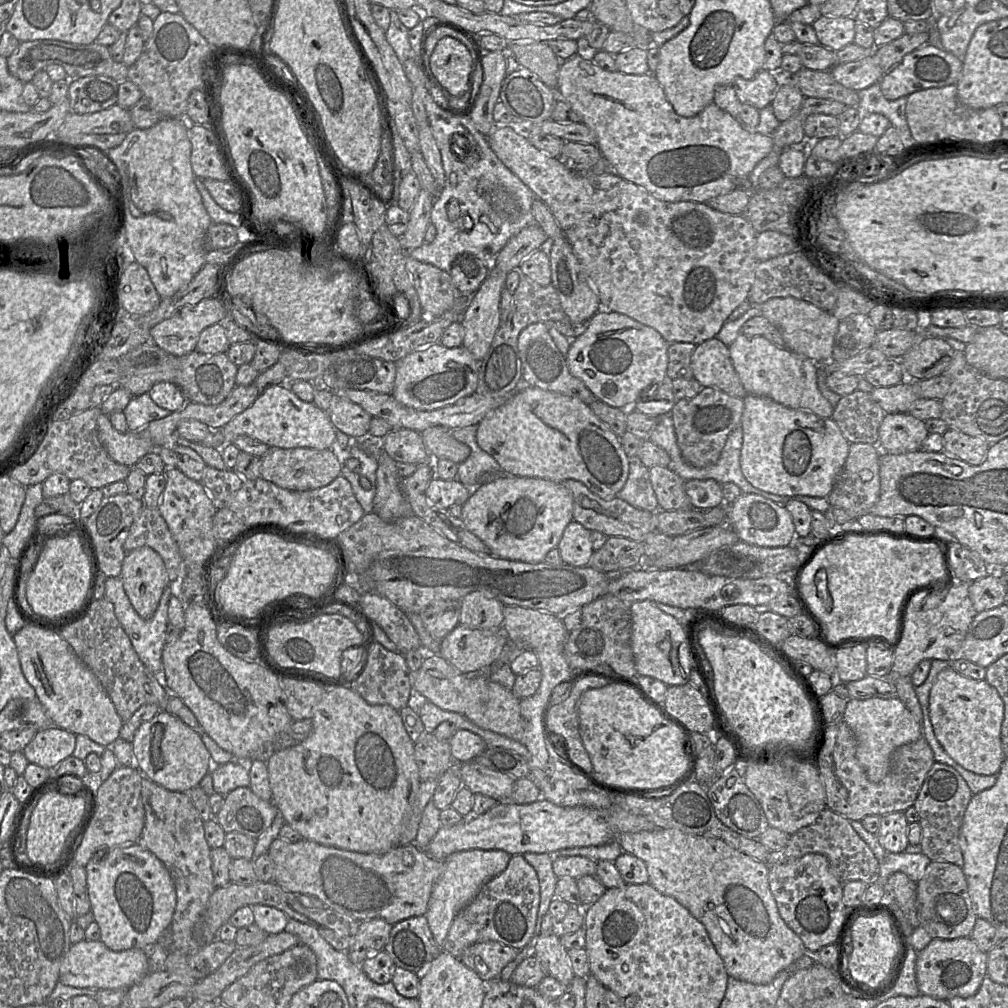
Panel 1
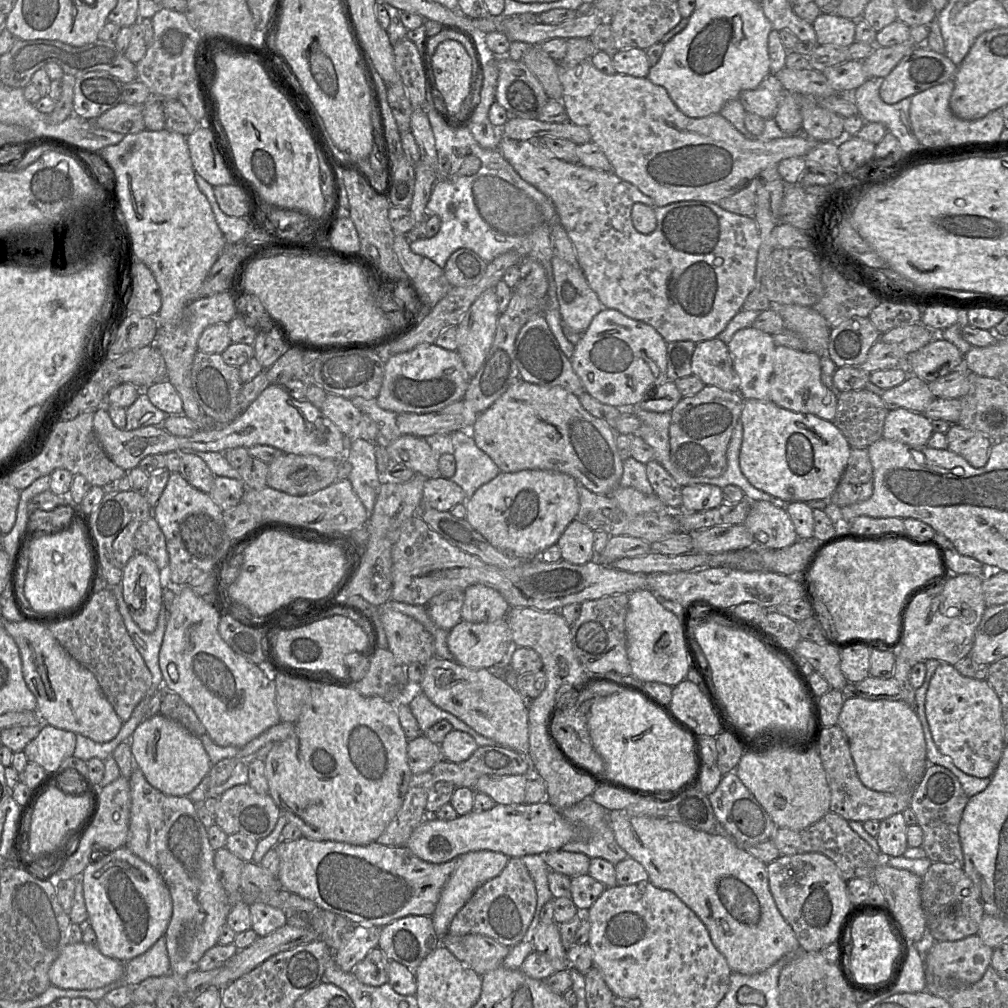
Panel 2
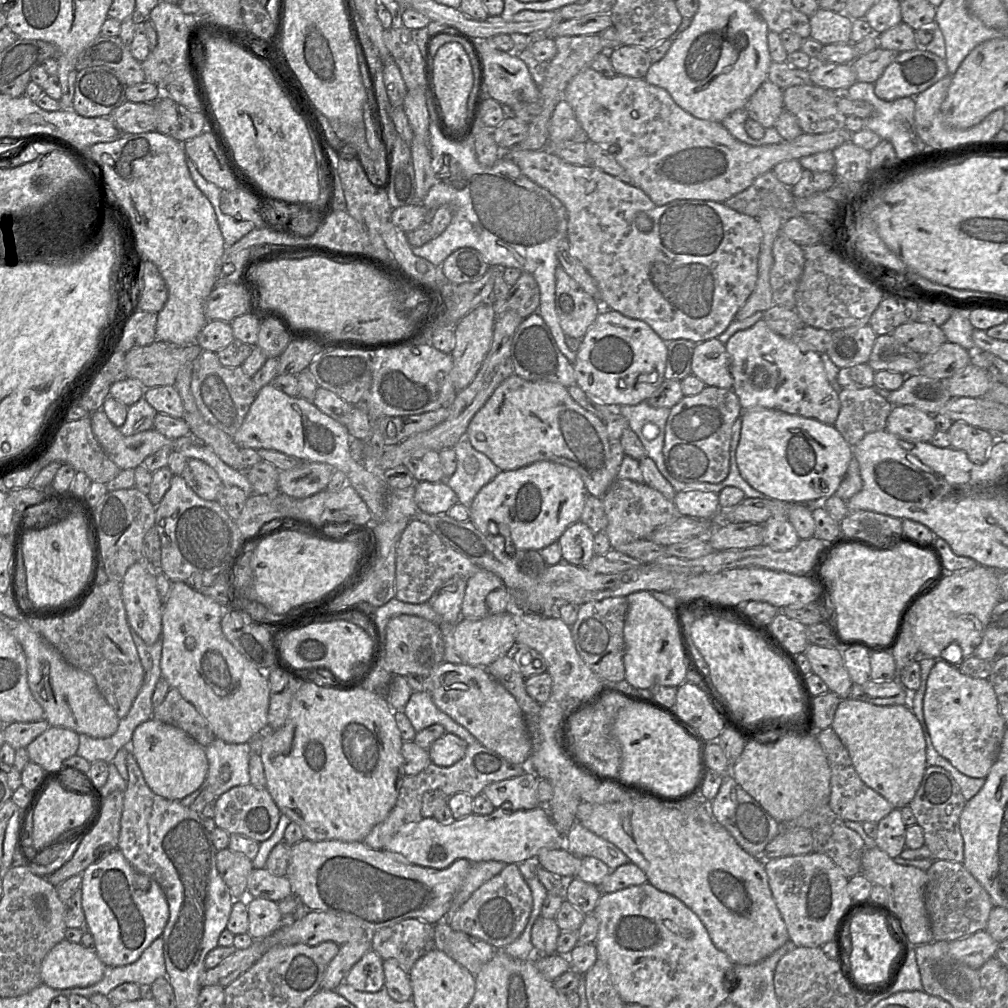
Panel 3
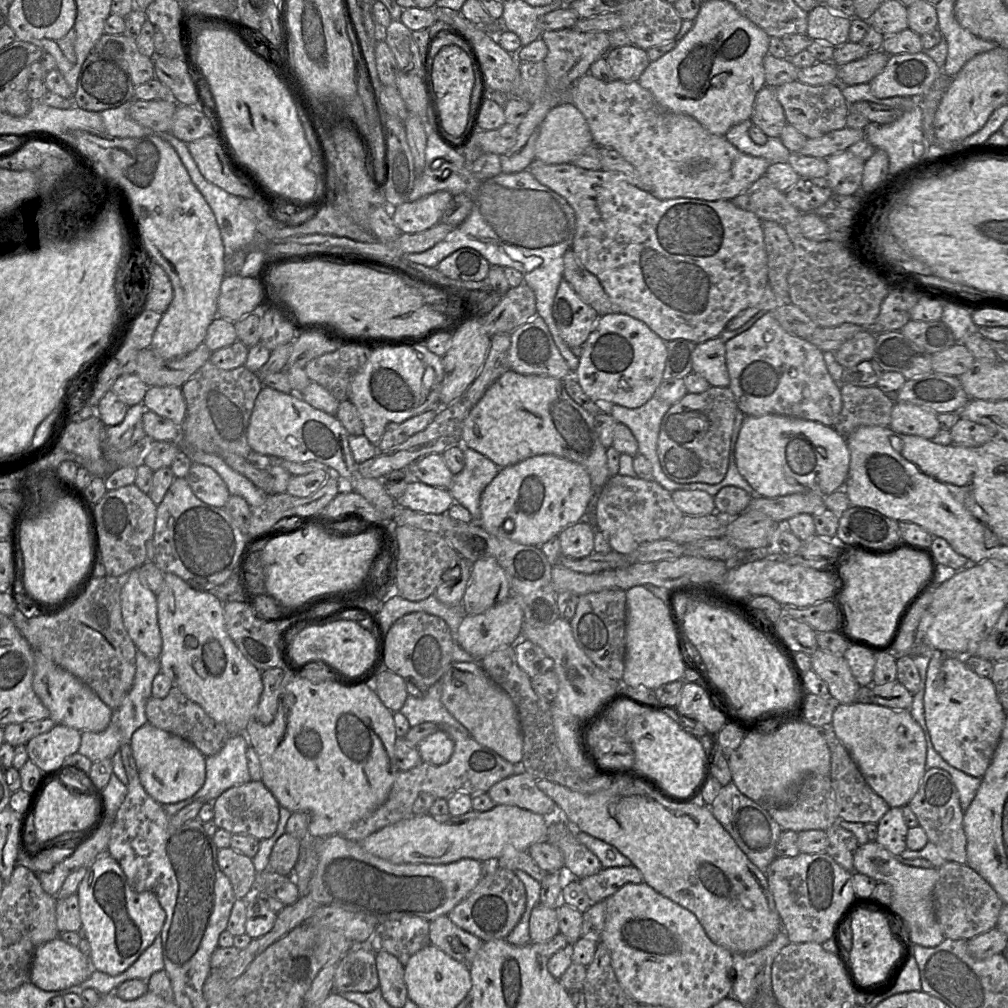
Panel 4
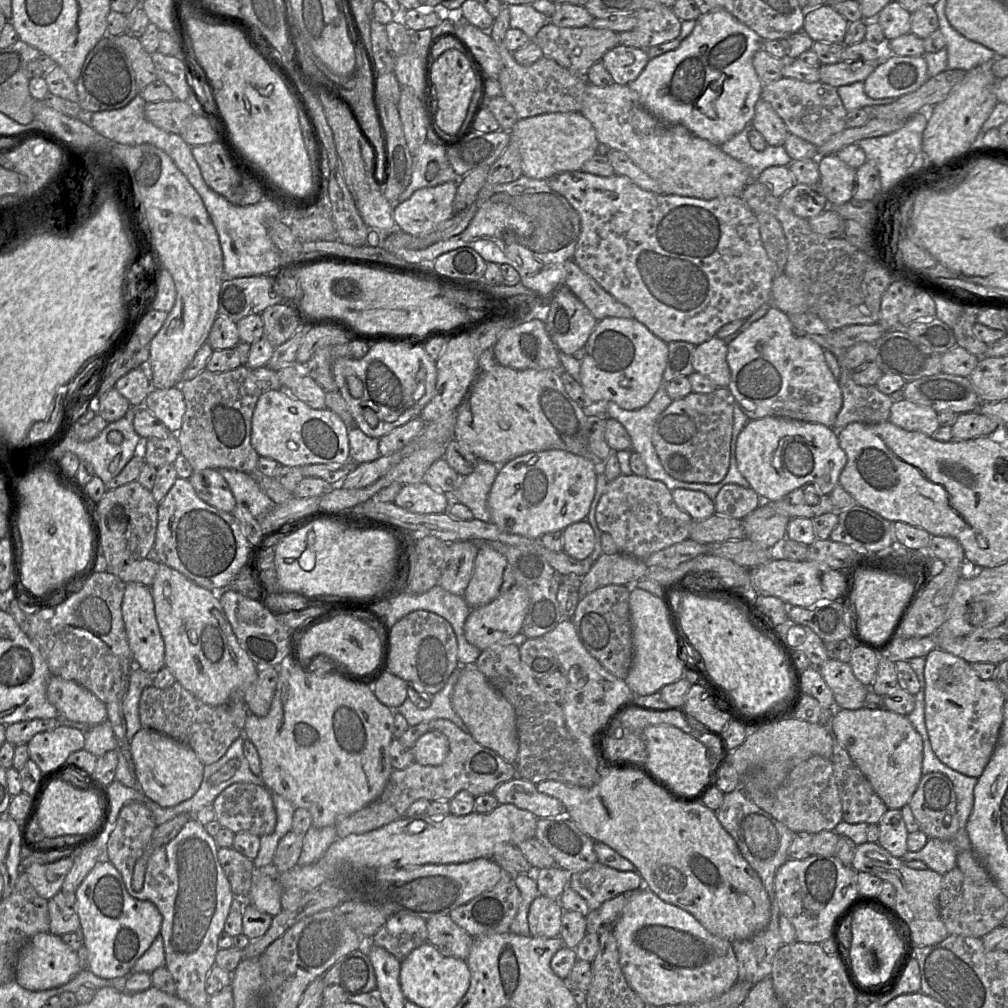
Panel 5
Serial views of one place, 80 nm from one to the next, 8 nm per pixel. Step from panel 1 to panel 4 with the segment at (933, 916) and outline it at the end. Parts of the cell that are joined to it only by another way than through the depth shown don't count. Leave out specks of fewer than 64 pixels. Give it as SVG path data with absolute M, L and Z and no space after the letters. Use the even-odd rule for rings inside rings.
M946 861L937 872L934 913L946 939L969 940L996 927L1004 903L985 879L967 864L952 861Z

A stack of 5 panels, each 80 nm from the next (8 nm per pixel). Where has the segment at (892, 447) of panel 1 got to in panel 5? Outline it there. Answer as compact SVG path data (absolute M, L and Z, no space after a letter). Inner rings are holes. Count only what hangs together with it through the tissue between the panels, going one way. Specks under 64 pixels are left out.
M907 399L893 402L888 421L907 431L918 431L927 436L932 436L940 427L938 412Z

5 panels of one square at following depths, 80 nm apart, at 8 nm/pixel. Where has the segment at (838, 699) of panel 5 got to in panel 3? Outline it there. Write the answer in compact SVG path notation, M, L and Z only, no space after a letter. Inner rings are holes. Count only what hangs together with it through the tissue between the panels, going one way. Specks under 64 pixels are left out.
M809 644L803 654L810 662L812 673L825 682L829 691L841 699L849 698L853 682L844 665L842 650Z

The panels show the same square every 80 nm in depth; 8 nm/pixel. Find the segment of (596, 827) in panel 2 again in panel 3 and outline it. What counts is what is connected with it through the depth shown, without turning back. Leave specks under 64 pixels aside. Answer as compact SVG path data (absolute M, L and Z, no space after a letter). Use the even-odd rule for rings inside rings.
M579 822L563 836L561 845L578 857L595 857L604 862L611 871L631 862L617 846L589 831Z

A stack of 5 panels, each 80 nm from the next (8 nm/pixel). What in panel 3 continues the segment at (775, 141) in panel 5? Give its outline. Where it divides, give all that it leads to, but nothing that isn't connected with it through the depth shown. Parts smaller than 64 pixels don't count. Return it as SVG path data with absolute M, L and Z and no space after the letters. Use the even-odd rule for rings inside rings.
M766 80L750 97L745 108L748 117L765 129L775 127L780 114L785 110L783 89Z

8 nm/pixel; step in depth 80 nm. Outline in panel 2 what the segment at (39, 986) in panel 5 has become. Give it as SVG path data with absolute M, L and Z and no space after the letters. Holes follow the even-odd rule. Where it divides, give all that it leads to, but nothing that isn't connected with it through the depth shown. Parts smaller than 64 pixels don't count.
M85 944L66 945L48 971L52 986L61 989L93 990L120 980L124 973L124 963L104 956L97 947Z

